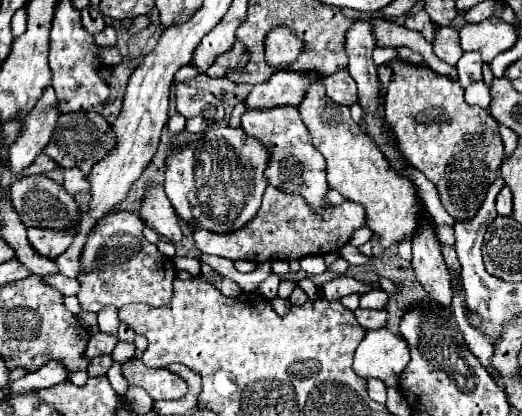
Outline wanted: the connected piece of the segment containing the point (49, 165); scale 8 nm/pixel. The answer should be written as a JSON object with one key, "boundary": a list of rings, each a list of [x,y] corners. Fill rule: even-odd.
{"boundary":[[[39,154],[39,156],[35,158],[35,162],[33,162],[31,166],[27,166],[27,170],[23,170],[21,174],[23,174],[23,176],[31,176],[31,174],[47,174],[47,172],[51,172],[55,166],[57,166],[57,164],[55,164],[51,158],[47,158],[45,154]]]}

